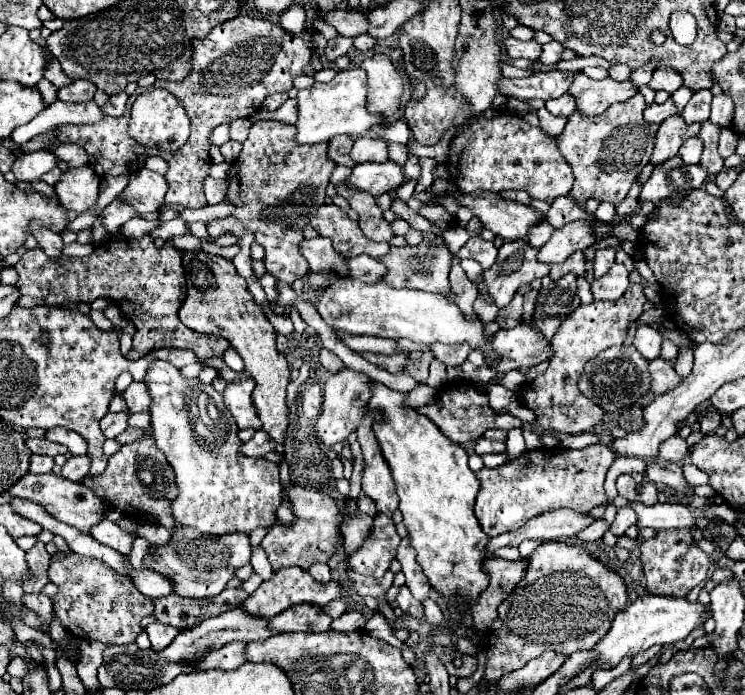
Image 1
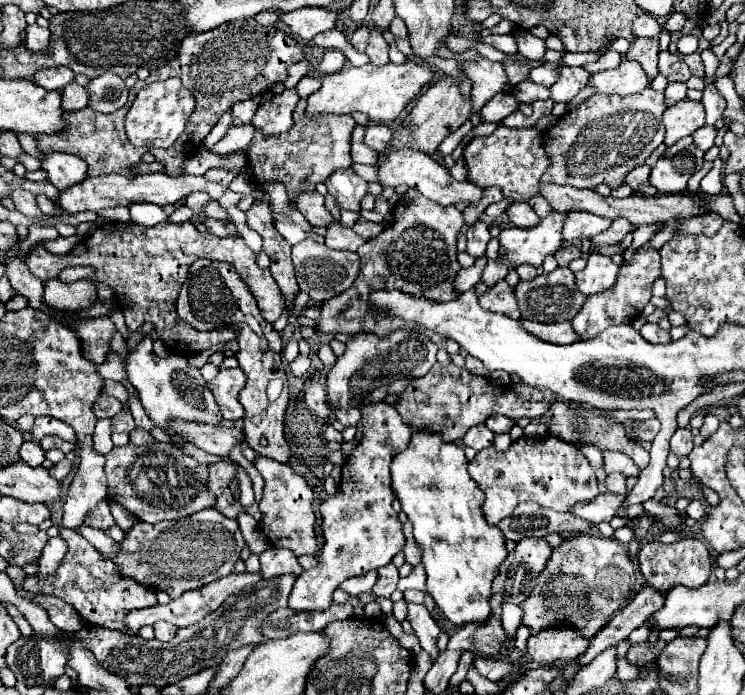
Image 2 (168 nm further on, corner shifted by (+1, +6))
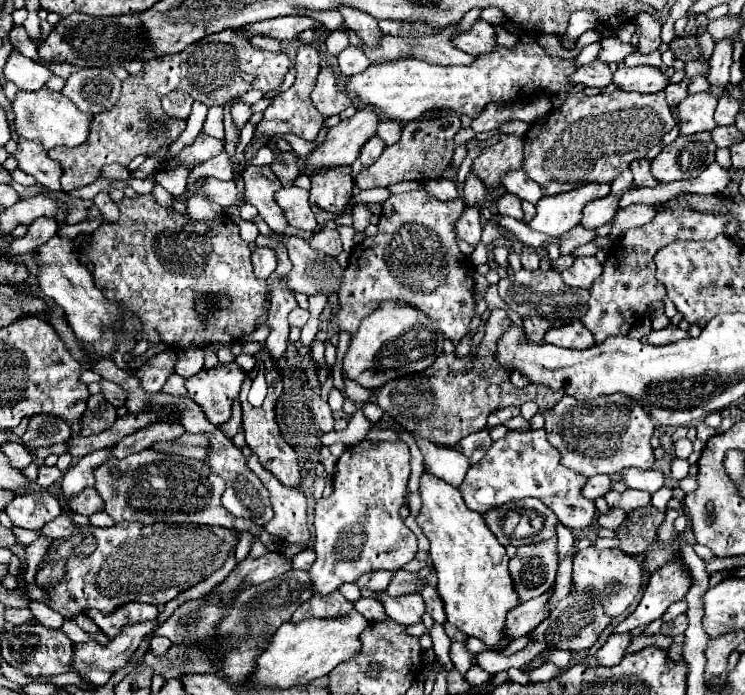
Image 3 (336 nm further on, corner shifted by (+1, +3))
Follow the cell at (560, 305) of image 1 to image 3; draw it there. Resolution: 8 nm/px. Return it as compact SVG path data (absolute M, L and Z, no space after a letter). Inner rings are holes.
M520 270L498 282L498 290L502 300L524 318L524 330L532 340L544 340L546 328L558 328L564 324L572 324L584 316L588 310L588 290L572 288L562 282L558 270Z

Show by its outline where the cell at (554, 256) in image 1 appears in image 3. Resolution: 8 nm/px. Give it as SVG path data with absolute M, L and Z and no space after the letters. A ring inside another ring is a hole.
M610 194L610 196L604 196L600 200L586 204L582 210L580 224L584 228L592 228L592 230L608 224L618 210L618 200L620 200L620 194Z

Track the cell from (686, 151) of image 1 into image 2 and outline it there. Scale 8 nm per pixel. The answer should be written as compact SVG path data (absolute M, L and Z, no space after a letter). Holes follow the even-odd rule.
M706 125L706 127L698 129L696 133L692 133L692 137L694 137L694 143L696 143L700 149L708 151L710 147L714 147L714 139L716 139L716 127Z

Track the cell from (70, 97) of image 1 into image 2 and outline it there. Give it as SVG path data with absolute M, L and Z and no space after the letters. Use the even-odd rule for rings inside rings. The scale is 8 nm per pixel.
M52 67L52 69L38 69L32 77L32 81L46 91L52 89L64 89L66 83L74 81L74 73L68 67Z

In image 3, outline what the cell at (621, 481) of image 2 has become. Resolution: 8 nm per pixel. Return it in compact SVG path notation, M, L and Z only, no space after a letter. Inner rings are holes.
M606 474L592 476L592 478L588 478L588 482L584 486L584 496L588 496L590 500L596 500L596 498L608 494L610 492L610 486L612 486L610 476L606 476Z

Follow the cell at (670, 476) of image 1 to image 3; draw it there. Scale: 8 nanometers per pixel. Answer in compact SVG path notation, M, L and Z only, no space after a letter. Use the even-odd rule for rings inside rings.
M562 396L562 400L544 414L548 442L562 454L562 464L584 476L614 474L620 468L640 468L650 470L654 466L654 454L650 438L654 424L650 416L634 404L634 400L624 400L624 396L600 396L596 400L572 400L572 396Z

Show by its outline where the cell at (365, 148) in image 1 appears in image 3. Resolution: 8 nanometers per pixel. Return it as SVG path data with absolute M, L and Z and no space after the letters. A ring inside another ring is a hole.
M384 120L384 122L380 122L378 128L376 128L376 136L378 136L380 140L384 140L386 146L390 146L390 144L394 144L394 142L400 138L400 128L402 128L402 126L400 126L396 120Z

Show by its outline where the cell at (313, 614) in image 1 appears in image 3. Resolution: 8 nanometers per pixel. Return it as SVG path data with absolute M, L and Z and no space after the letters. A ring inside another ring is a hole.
M402 440L394 442L360 442L348 446L338 458L334 474L334 492L316 502L314 528L316 528L316 560L308 570L314 594L326 596L338 590L344 582L356 582L362 574L374 570L396 570L410 562L418 550L416 536L404 526L398 510L404 504L404 492L410 476L410 450Z

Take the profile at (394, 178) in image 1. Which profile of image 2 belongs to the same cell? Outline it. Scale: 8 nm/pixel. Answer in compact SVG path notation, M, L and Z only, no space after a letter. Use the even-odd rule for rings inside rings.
M392 149L392 153L382 155L378 159L378 175L380 183L384 187L396 187L396 185L408 185L422 193L424 197L440 203L440 205L456 205L460 201L478 201L482 197L482 187L470 183L470 181L456 181L448 173L448 169L440 163L436 163L430 155L412 151L412 149Z

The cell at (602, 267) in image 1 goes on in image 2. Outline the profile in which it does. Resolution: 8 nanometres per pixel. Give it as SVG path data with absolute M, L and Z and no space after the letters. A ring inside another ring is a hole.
M616 217L612 221L612 225L604 233L598 233L592 239L592 245L616 245L618 241L624 239L628 229L634 229L634 225L628 219L624 219L624 217Z

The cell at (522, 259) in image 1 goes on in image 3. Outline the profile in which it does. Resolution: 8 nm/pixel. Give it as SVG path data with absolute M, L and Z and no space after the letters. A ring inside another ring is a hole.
M586 184L584 188L576 188L568 194L544 196L544 200L536 204L538 214L528 222L528 226L548 236L564 236L580 223L584 204L604 198L608 192L610 184Z

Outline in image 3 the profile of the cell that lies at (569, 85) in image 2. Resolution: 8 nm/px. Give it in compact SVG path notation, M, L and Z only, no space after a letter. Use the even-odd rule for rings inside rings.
M594 60L588 66L578 68L568 76L568 82L574 86L590 86L590 88L604 88L612 82L612 70L608 64Z

